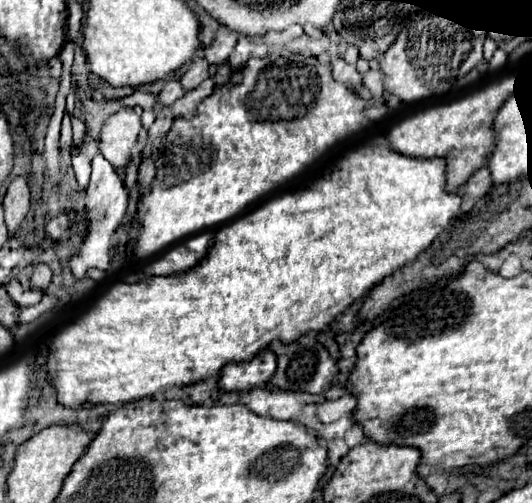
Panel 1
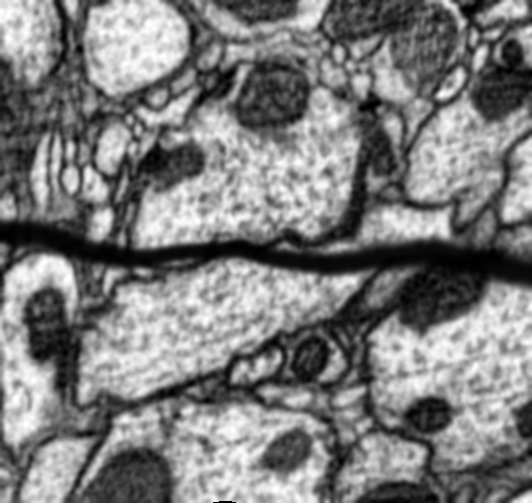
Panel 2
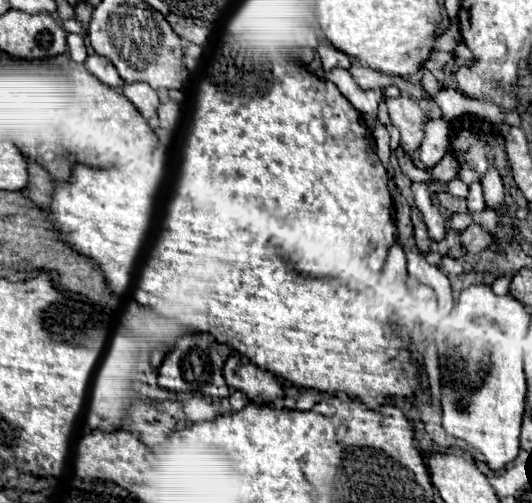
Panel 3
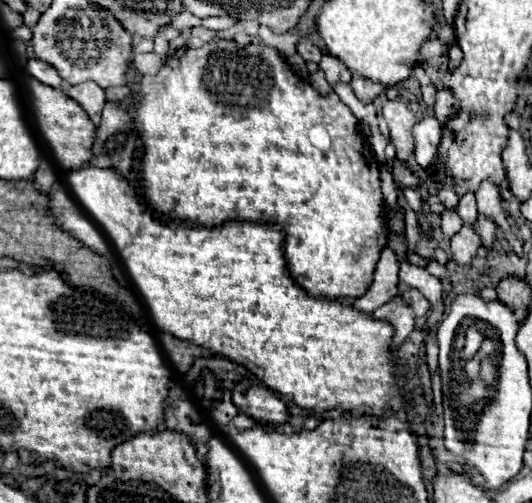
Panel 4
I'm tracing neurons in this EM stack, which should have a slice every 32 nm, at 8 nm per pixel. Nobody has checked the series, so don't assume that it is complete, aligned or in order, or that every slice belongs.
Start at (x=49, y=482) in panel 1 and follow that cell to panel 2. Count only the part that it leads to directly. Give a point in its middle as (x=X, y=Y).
(x=57, y=465)

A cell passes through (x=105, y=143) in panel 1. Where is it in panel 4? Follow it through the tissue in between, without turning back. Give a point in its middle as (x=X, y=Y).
(x=398, y=119)

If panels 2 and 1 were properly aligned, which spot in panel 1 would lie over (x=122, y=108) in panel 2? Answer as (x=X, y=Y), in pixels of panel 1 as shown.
(x=131, y=99)

